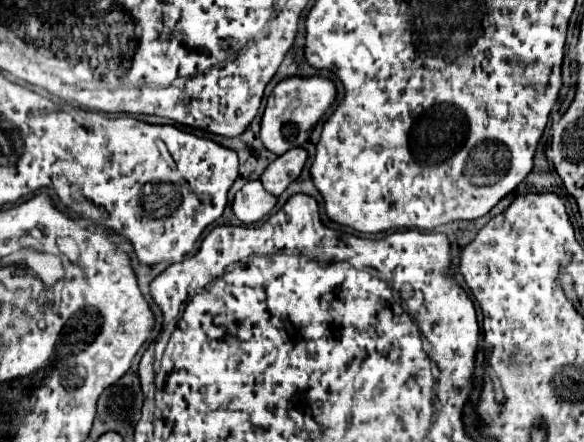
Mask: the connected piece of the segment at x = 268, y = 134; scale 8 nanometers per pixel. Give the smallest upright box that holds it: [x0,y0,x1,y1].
[260,75,336,155]

